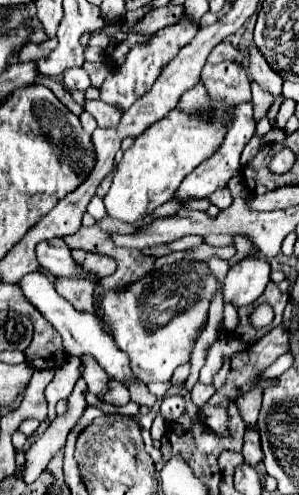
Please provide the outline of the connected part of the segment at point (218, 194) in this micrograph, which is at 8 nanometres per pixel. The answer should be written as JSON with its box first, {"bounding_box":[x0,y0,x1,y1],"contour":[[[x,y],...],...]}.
{"bounding_box":[207,188,231,210],"contour":[[[225,188],[225,190],[215,190],[207,200],[209,200],[211,204],[217,204],[220,210],[224,210],[231,204],[231,192],[229,192],[229,188]]]}

